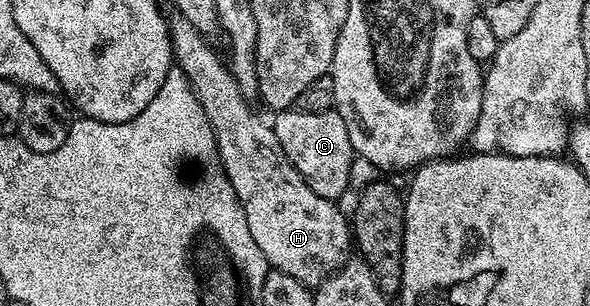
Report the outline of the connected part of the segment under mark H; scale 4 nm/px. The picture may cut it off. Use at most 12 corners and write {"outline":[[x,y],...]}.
{"outline":[[180,16],[173,58],[215,134],[255,246],[310,286],[351,256],[316,194]]}

